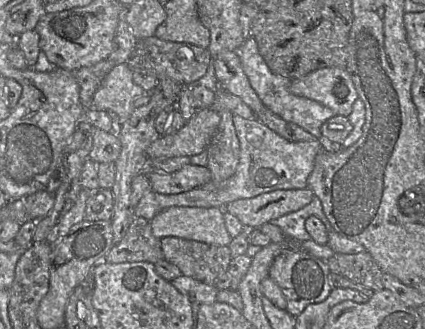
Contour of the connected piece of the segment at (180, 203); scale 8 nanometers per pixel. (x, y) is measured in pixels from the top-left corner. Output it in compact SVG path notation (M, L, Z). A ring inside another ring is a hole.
M232 116L240 144L240 158L235 173L220 185L211 181L198 188L176 195L165 195L150 191L134 208L135 218L151 221L161 211L170 207L223 208L230 202L254 198L276 190L307 188L307 179L314 168L314 160L323 149L319 141L292 142L263 125L256 118L245 119Z

